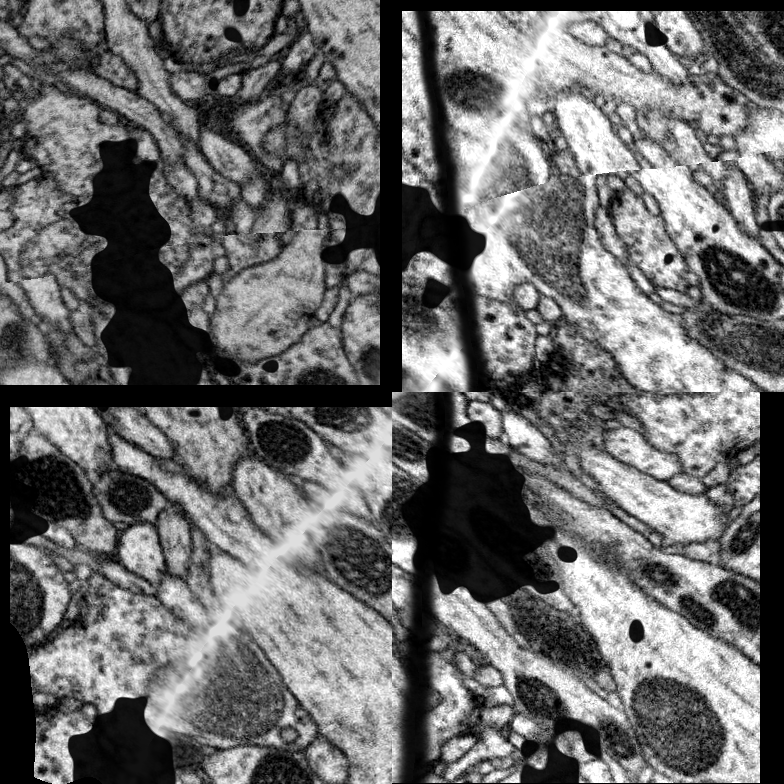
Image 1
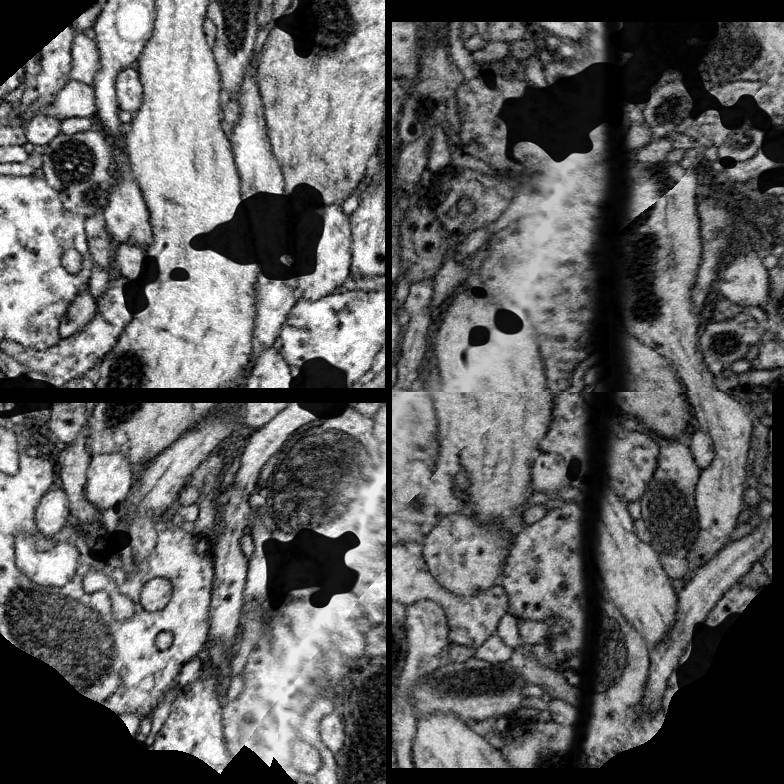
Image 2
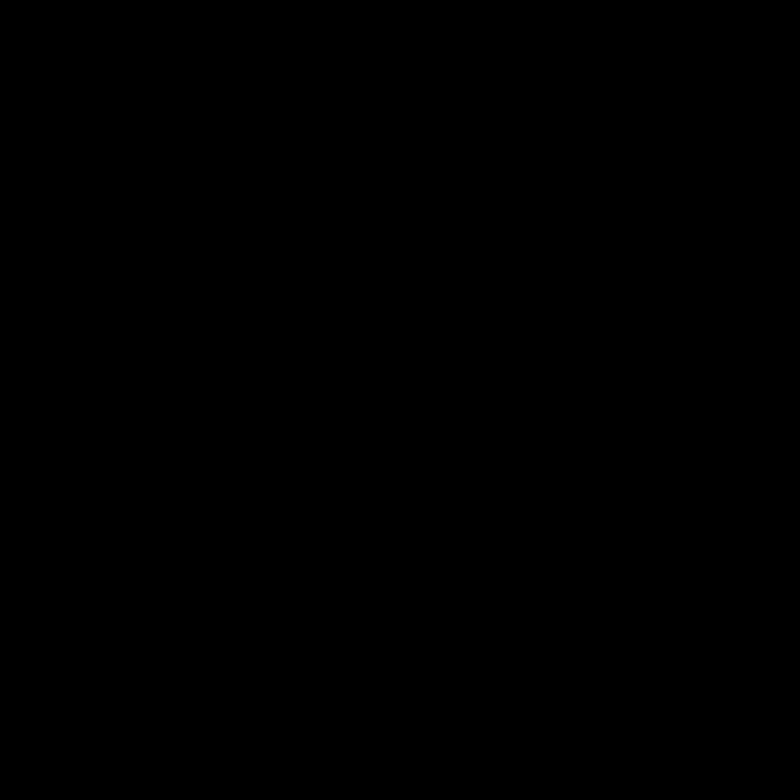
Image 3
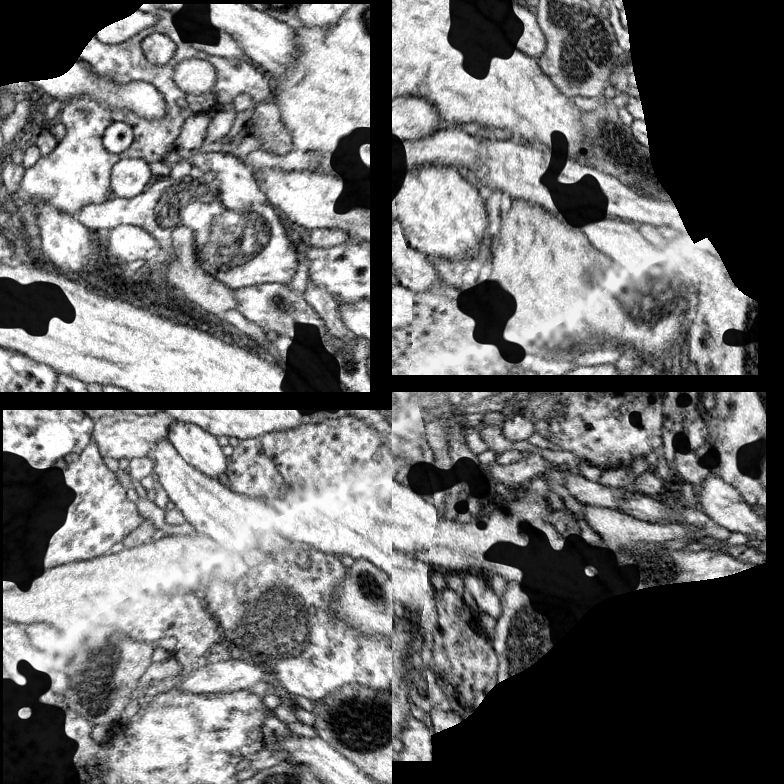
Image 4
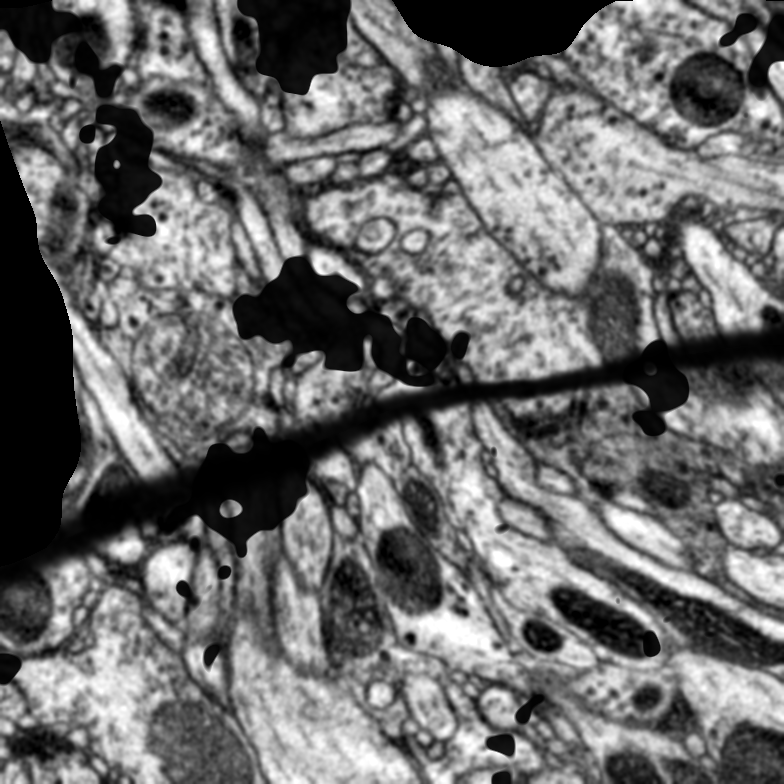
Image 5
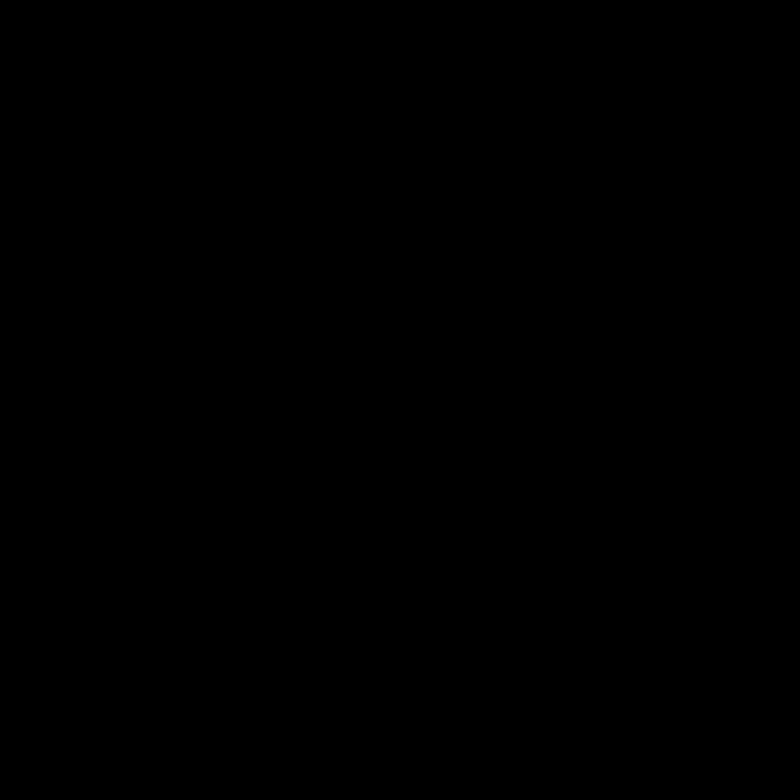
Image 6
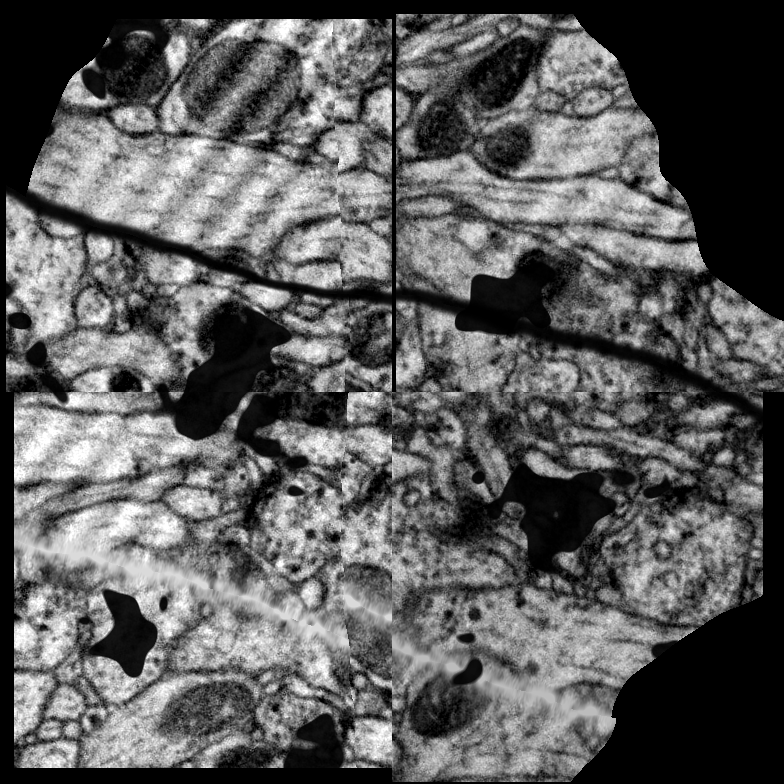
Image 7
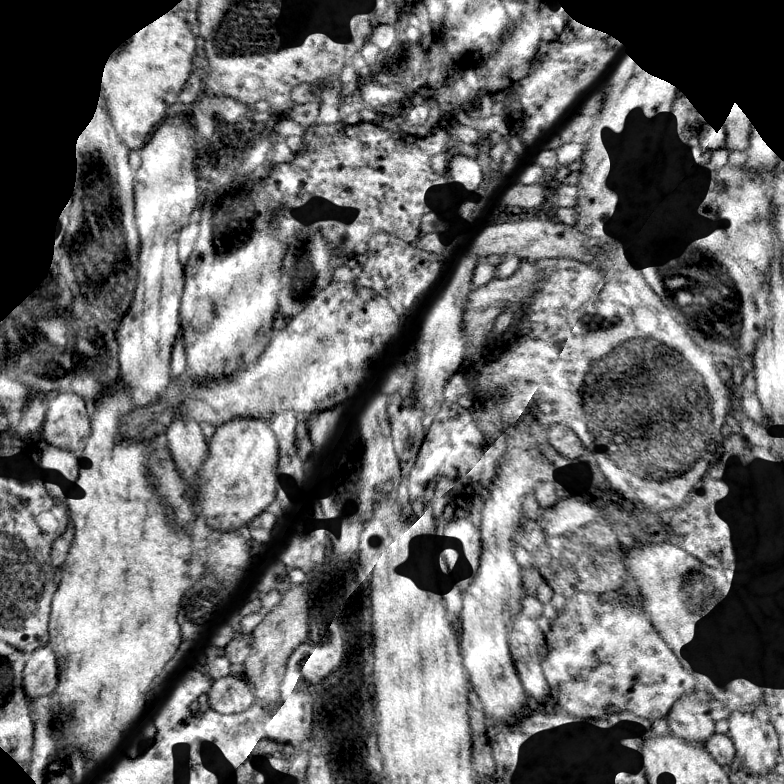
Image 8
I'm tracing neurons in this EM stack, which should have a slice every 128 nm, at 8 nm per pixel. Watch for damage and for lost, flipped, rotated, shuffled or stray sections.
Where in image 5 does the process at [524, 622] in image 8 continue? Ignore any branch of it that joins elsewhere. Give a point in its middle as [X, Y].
[748, 529]

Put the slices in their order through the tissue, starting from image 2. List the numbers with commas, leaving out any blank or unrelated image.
2, 4, 8, 7, 1, 5

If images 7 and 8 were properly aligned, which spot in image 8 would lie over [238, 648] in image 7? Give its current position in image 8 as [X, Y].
[637, 575]

